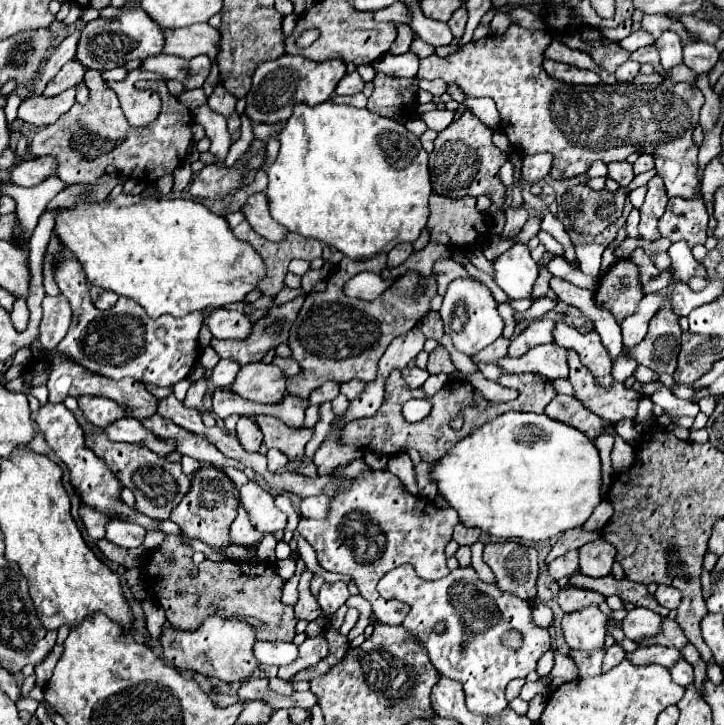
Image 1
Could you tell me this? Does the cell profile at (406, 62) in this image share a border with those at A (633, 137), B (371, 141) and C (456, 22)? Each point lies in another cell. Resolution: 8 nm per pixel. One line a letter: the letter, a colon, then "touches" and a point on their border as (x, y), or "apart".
A: touches (418, 68)
B: apart
C: apart

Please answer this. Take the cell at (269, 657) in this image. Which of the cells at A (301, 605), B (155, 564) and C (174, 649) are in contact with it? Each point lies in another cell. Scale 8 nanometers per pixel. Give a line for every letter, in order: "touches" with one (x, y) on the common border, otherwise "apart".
A: apart
B: touches (274, 640)
C: touches (254, 654)

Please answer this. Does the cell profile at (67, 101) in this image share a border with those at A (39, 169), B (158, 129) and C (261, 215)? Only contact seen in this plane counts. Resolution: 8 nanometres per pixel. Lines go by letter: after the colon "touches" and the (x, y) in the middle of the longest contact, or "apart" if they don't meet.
A: apart
B: touches (60, 116)
C: apart

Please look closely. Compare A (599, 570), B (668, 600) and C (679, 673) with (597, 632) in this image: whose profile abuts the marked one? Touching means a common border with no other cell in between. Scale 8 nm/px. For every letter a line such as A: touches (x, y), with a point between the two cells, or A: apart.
A: apart
B: apart
C: apart

